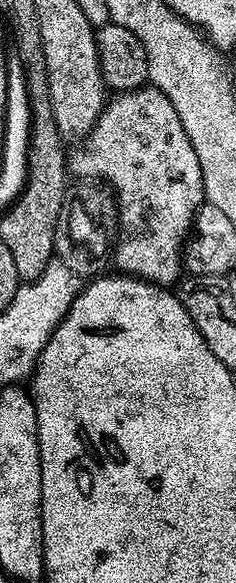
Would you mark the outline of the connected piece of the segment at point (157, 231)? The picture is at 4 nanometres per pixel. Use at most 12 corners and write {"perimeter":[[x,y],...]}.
{"perimeter":[[113,94],[71,174],[115,192],[115,270],[175,284],[205,202],[170,97]]}

